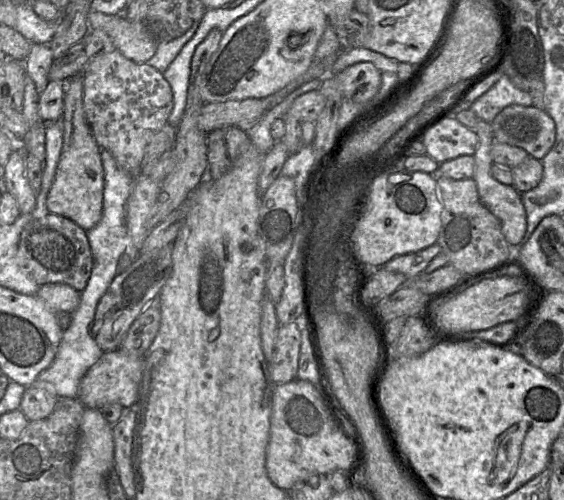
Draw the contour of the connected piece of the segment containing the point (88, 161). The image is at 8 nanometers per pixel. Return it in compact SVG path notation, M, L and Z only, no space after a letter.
M83 73L66 82L64 111L60 120L63 146L53 183L47 195L48 211L73 220L85 231L100 221L103 210L104 170L100 147L86 120L83 104Z

